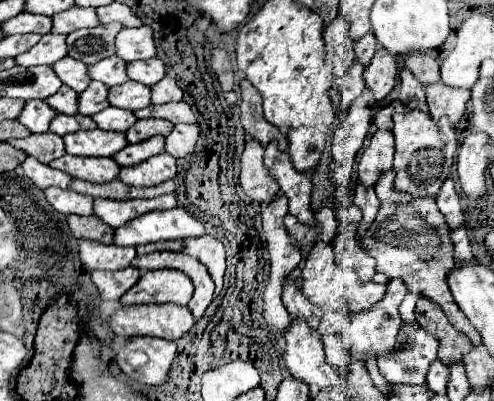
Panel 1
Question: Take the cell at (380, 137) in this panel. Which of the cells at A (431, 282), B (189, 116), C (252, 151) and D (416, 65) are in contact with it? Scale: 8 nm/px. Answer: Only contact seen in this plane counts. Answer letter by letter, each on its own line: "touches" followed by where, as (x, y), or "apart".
A: touches (380, 174)
B: apart
C: apart
D: apart

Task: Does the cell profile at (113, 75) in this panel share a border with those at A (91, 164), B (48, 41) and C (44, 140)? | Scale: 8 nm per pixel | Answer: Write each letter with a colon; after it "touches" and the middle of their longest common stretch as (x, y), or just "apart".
A: apart
B: apart
C: apart

